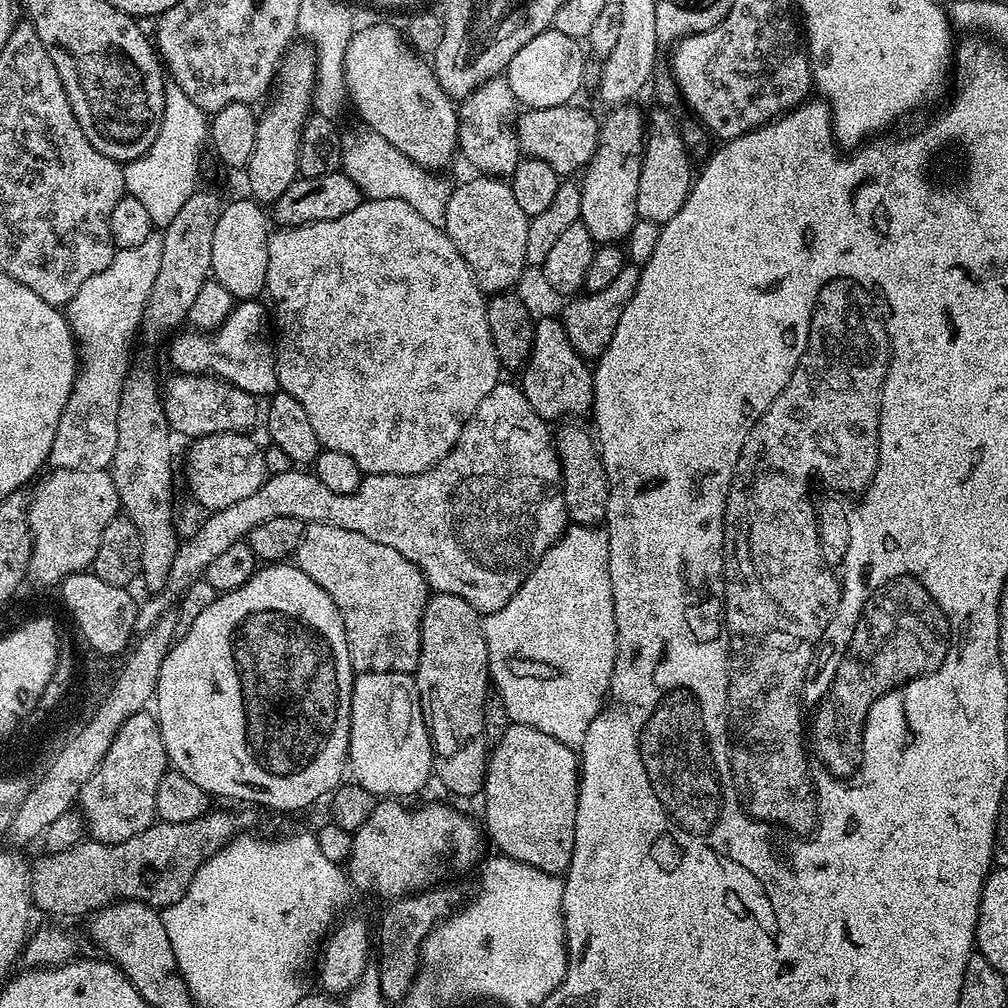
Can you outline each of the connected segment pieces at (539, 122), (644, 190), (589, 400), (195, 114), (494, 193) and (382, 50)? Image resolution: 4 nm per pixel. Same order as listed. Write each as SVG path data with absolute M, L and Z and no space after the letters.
M569 102L553 108L530 108L517 115L514 125L521 153L525 157L533 156L546 162L562 178L571 177L587 168L594 158L594 150L600 144L601 121L595 120L578 105Z
M656 108L654 110L656 111L654 111L652 114L650 112L646 118L644 158L643 158L645 171L641 173L641 180L638 186L638 206L636 207L636 213L639 219L646 220L646 221L654 221L658 225L663 225L664 222L669 221L670 218L672 218L675 214L678 214L679 210L681 210L682 203L685 202L686 198L688 197L689 190L691 188L691 183L694 179L694 172L691 172L690 170L690 158L688 156L690 155L690 152L687 147L687 144L684 141L683 133L681 132L679 125L677 124L676 126L674 124L673 120L670 118L671 113L669 111L666 111L665 109L662 109L662 108Z
M544 316L535 321L534 342L524 362L518 387L526 394L526 402L546 422L564 422L569 418L591 413L594 402L593 369L589 361L577 352L564 329L563 319Z
M171 82L164 85L164 117L158 130L158 138L154 138L154 146L144 156L125 163L124 191L127 195L138 198L142 206L149 212L153 225L169 224L182 210L186 198L198 191L196 179L200 176L200 155L210 140L209 117L178 85Z
M475 175L474 178L455 185L446 206L446 222L443 229L486 294L515 289L524 268L526 258L526 234L529 216L515 201L511 185L502 178Z
M380 23L369 24L359 32L352 34L352 40L346 50L346 62L344 63L344 77L348 87L347 99L356 107L361 118L365 120L367 127L376 132L390 146L402 150L406 158L410 158L415 164L420 164L429 170L441 170L455 157L458 152L460 139L458 138L458 126L460 125L460 113L451 96L442 90L438 82L433 65L423 60L421 53L413 48L406 39L403 31L397 32L397 25Z

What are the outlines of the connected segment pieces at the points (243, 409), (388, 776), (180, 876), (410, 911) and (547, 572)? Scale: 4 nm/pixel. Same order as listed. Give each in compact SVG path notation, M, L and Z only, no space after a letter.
M172 374L168 381L163 381L162 399L168 427L173 433L180 435L181 432L182 435L188 436L187 438L223 432L247 433L252 430L248 428L256 424L257 397L211 374Z
M358 672L355 673L352 682L352 721L350 722L350 734L348 735L348 763L350 776L355 783L362 785L370 794L377 798L408 798L415 792L420 792L434 776L434 753L432 739L428 737L428 724L424 720L424 707L420 704L420 691L416 685L415 675L407 672Z
M209 810L194 822L153 822L126 842L103 844L85 838L70 850L48 852L31 865L33 905L52 916L87 917L122 900L137 900L163 910L186 894L194 874L219 848L244 831L244 820L238 813Z
M432 886L411 896L391 901L380 916L380 989L385 1000L399 1002L412 989L412 981L421 965L420 948L432 929L457 907L456 896L448 888Z
M572 524L565 527L564 535L556 543L549 546L546 554L536 561L534 570L522 582L518 594L502 606L502 610L487 613L482 620L484 637L488 647L488 674L494 685L495 695L502 698L506 706L506 714L509 721L514 724L525 724L533 733L541 732L550 734L550 738L558 738L558 742L569 746L579 746L586 738L586 730L590 730L590 722L604 707L606 697L612 686L614 674L614 662L616 661L616 619L614 618L614 598L610 586L610 570L608 569L608 533L603 527L589 526L587 524Z

